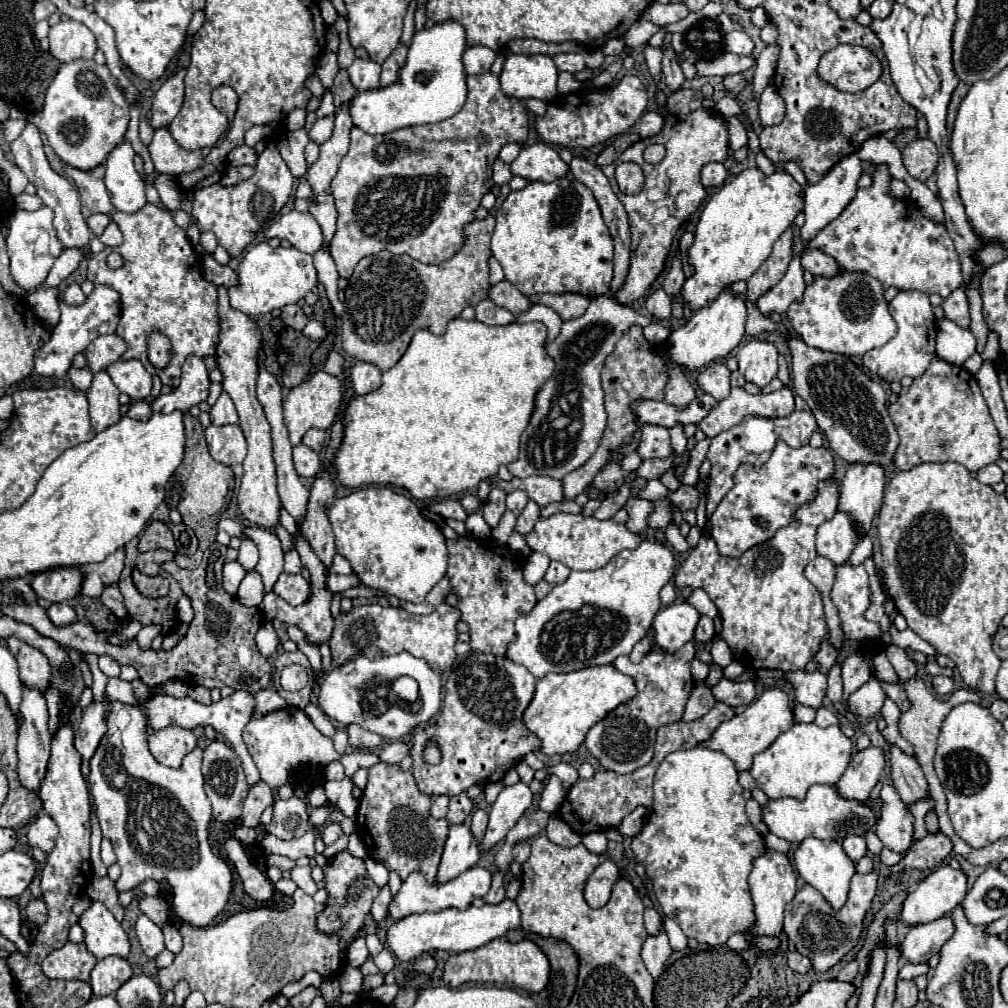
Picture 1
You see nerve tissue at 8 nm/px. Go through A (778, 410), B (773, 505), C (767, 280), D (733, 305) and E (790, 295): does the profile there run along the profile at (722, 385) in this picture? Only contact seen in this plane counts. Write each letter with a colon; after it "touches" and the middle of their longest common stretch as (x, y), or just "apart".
A: touches (726, 396)
B: apart
C: apart
D: touches (705, 367)
E: apart

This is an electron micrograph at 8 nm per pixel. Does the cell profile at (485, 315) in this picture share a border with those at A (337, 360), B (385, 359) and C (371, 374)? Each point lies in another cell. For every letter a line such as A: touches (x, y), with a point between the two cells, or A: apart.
A: apart
B: touches (480, 300)
C: apart

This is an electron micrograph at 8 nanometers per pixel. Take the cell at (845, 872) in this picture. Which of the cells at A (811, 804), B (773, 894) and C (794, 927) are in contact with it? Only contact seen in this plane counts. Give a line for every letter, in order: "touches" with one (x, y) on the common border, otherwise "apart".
A: touches (818, 838)
B: touches (794, 867)
C: touches (825, 899)

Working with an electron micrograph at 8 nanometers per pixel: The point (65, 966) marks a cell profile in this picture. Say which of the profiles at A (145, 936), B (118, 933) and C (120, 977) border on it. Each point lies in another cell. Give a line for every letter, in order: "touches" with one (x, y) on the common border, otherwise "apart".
A: apart
B: touches (89, 951)
C: touches (91, 970)

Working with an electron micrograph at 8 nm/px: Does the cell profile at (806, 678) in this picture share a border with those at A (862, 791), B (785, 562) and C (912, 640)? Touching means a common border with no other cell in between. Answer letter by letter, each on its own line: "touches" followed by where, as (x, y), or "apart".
A: apart
B: touches (794, 670)
C: apart

